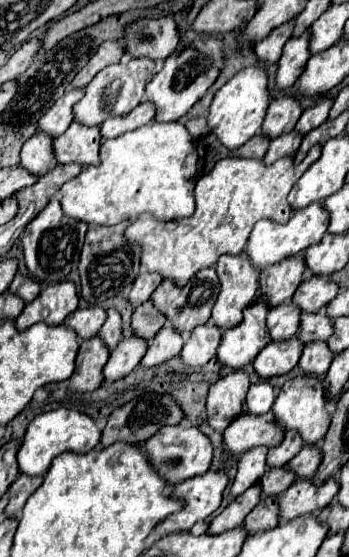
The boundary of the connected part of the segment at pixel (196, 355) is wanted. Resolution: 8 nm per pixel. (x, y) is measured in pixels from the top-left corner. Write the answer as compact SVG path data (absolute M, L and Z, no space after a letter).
M198 325L186 339L182 349L182 361L190 367L206 365L222 341L222 329L216 325Z

